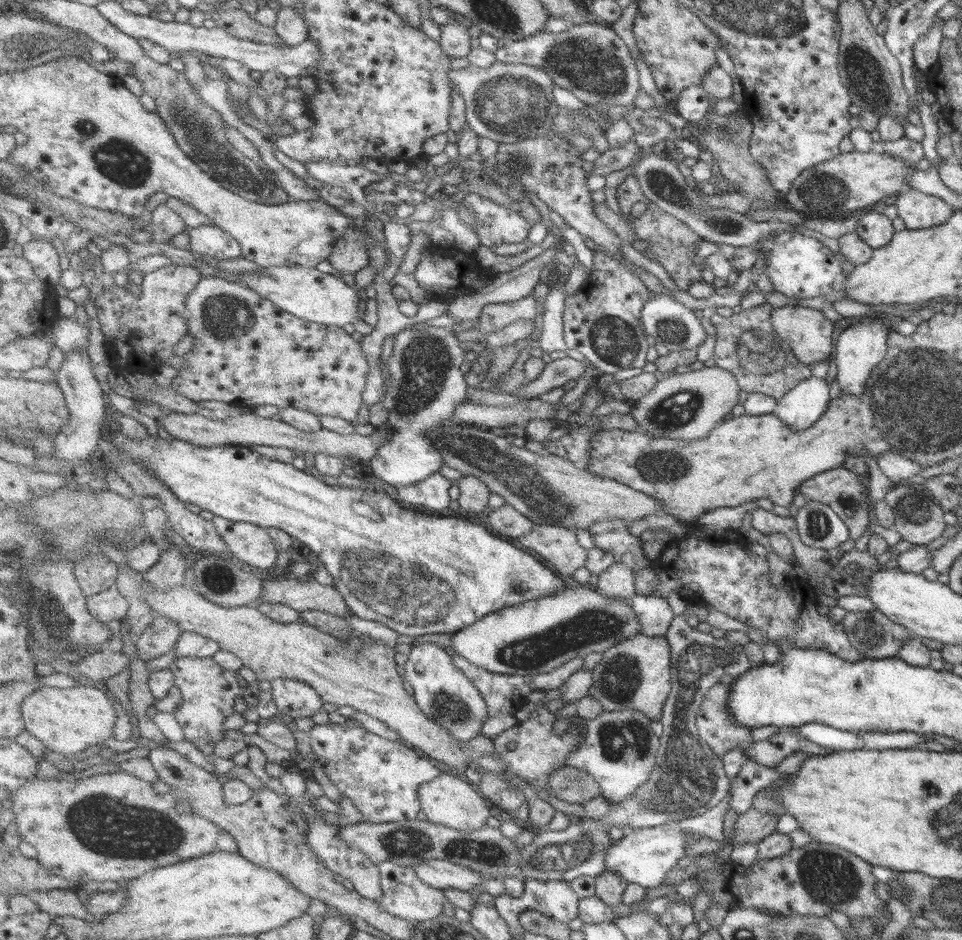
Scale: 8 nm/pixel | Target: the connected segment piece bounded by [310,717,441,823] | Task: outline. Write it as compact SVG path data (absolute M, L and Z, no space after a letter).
M350 717L346 724L327 723L315 725L311 730L311 744L315 754L324 762L323 769L330 772L332 781L340 792L349 797L369 823L402 822L414 820L423 810L421 786L441 776L440 768L427 756L422 757L406 742L396 741L366 729L356 718Z

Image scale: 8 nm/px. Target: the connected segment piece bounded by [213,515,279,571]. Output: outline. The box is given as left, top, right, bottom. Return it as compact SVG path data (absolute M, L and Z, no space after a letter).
M218 515L213 521L233 550L235 559L256 571L275 570L279 548L266 527Z

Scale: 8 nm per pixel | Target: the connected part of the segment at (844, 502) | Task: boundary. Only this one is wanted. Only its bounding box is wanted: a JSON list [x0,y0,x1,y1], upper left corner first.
[797,468,870,540]

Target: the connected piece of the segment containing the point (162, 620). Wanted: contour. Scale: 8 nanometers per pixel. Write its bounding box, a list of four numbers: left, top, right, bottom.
[135,616,185,662]

